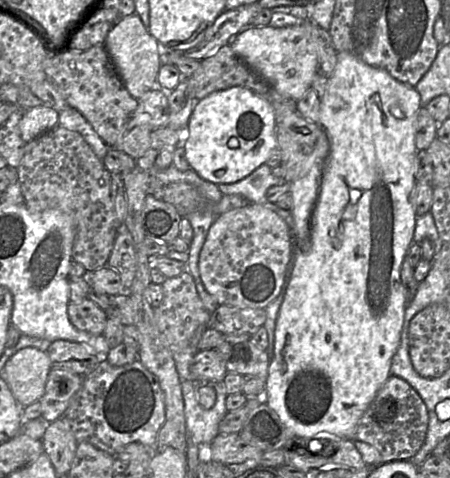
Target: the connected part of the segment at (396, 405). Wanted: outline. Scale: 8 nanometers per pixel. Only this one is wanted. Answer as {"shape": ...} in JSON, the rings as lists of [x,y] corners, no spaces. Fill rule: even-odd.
{"shape":[[[390,375],[360,418],[352,441],[359,440],[373,446],[380,453],[382,461],[409,460],[422,446],[428,428],[428,413],[419,394],[404,379]]]}

